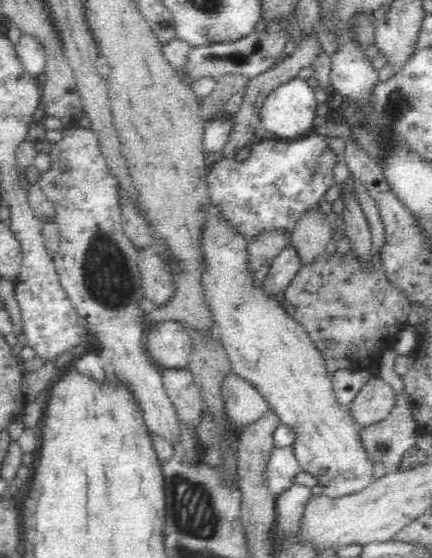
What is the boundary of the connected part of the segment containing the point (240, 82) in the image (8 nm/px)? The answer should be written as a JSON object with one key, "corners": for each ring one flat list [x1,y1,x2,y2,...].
{"corners":[[224,74,216,81,216,86,212,93,205,99,200,100,200,115,208,123,216,111,219,110,229,98,246,88,250,78,243,74]]}

